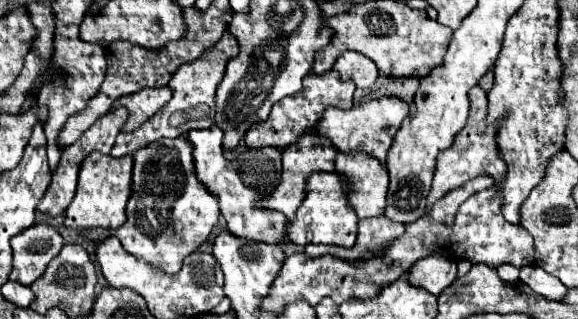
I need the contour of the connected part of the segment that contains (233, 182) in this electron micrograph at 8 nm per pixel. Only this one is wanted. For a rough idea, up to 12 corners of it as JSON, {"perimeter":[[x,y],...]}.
{"perimeter":[[215,124],[191,130],[199,182],[229,232],[279,244],[287,218],[255,206],[279,184],[281,154],[233,164]]}

